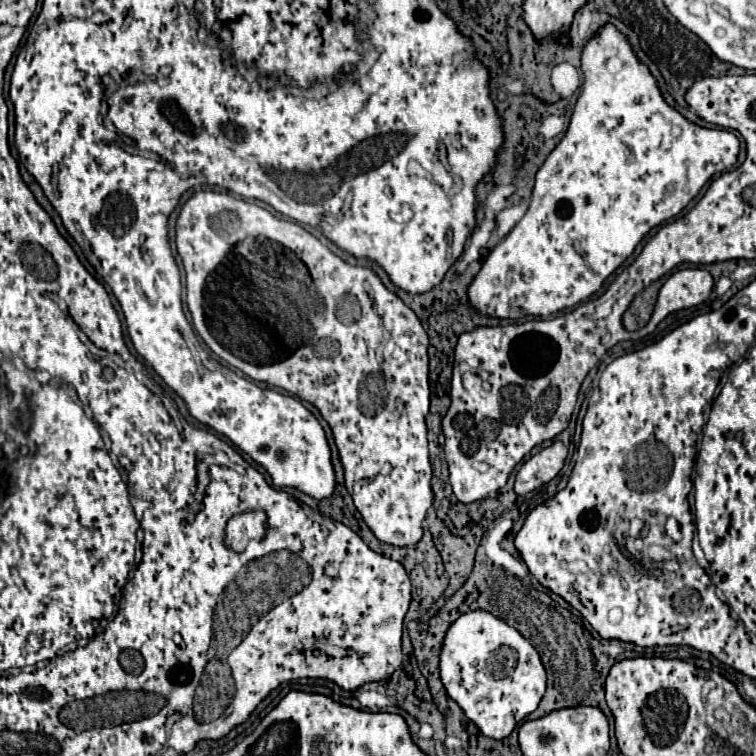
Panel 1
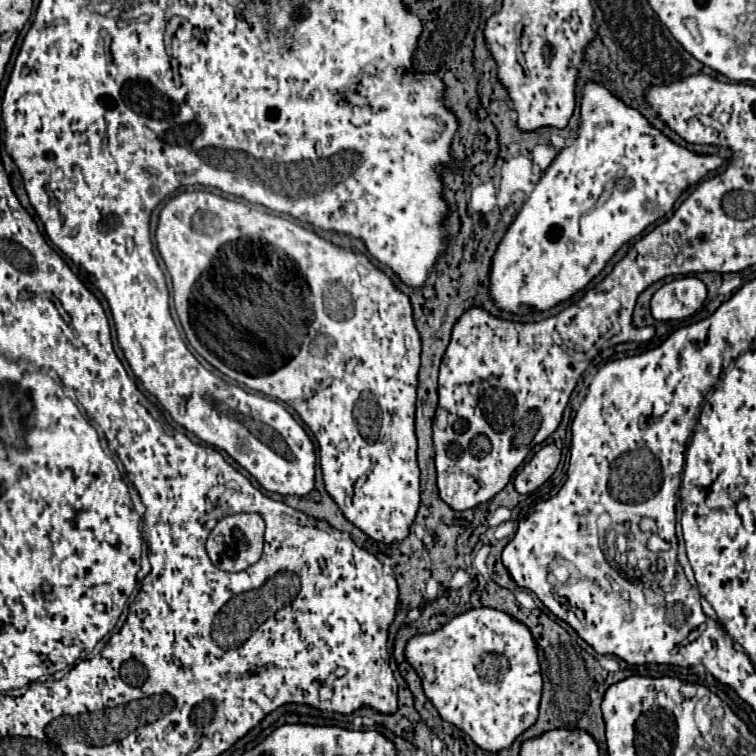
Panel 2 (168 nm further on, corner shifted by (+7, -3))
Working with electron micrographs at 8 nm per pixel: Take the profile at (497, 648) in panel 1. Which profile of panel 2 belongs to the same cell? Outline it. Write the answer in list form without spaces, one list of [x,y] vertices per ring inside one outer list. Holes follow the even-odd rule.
[[[473,608],[455,616],[447,626],[431,634],[417,634],[405,644],[405,660],[419,674],[423,692],[439,716],[463,730],[481,750],[499,752],[511,748],[517,736],[537,722],[541,700],[541,666],[537,642],[525,624],[495,608]]]

